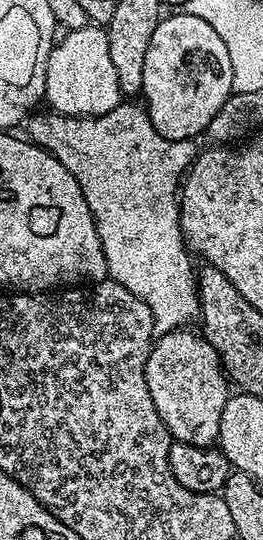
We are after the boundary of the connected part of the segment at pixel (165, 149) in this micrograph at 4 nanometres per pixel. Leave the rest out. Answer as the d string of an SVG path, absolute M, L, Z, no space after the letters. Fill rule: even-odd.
M123 101L103 116L35 113L26 124L26 134L30 142L57 157L57 161L61 161L61 165L73 173L77 185L81 185L81 193L85 193L85 201L97 225L97 237L101 237L108 276L114 282L125 285L133 297L141 297L141 301L149 305L149 313L153 313L155 318L156 332L177 331L186 328L190 324L187 322L199 315L197 271L194 266L191 268L192 256L179 224L177 198L181 191L181 180L195 162L197 147L189 139L161 137L161 133L153 129L146 110L142 106L134 107L131 103L134 102Z

